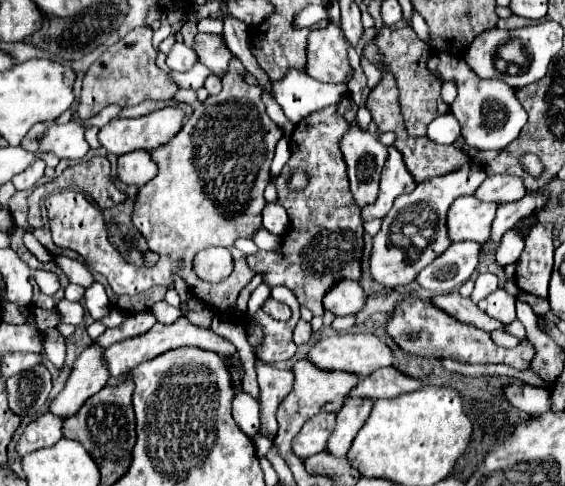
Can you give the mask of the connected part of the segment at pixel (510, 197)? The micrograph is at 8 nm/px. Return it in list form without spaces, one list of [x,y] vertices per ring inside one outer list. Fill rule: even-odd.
[[[490,175],[486,181],[474,191],[476,199],[490,201],[496,205],[514,203],[526,195],[526,189],[518,177],[512,175]]]

